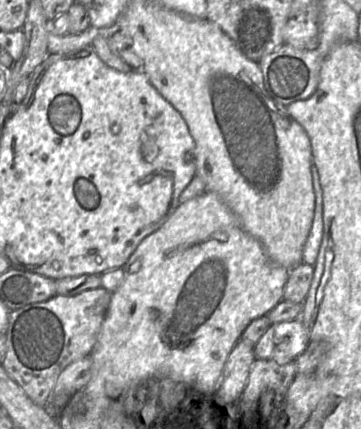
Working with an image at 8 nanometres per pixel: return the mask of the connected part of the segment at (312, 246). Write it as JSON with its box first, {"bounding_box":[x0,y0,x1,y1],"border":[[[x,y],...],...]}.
{"bounding_box":[302,164,323,266],"border":[[[313,164],[311,174],[315,193],[315,209],[312,226],[303,248],[302,262],[313,266],[316,263],[323,237],[323,191],[318,170]]]}

